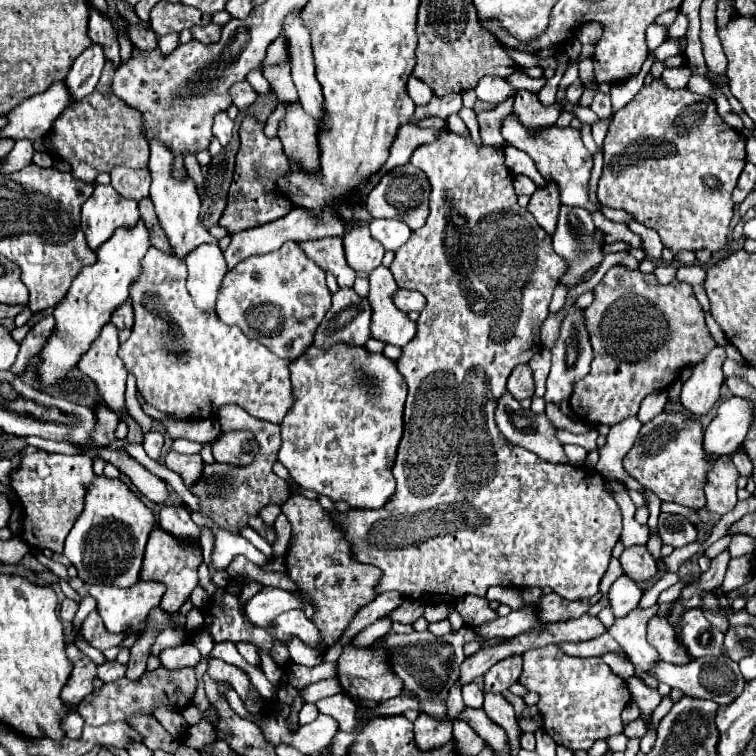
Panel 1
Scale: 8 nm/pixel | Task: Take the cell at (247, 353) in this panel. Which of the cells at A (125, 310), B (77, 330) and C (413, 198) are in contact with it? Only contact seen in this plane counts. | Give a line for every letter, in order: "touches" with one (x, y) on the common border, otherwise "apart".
A: touches (133, 311)
B: touches (140, 272)
C: apart

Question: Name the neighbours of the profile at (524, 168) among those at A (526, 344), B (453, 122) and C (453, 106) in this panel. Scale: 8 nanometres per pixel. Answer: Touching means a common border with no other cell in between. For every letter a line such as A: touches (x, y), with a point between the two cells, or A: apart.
A: touches (505, 163)
B: apart
C: apart

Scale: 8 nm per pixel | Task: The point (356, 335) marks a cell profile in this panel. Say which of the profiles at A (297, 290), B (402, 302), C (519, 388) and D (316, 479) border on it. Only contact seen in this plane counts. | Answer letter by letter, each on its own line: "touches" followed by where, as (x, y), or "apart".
A: touches (322, 320)
B: apart
C: apart
D: touches (339, 342)

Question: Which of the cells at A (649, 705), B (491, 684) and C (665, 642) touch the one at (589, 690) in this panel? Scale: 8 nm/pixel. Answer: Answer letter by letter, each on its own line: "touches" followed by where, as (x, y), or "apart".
A: touches (628, 689)
B: touches (521, 668)
C: apart

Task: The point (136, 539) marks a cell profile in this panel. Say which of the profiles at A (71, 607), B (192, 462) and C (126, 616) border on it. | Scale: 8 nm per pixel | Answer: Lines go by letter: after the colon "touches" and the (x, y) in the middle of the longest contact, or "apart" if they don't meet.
A: apart
B: apart
C: touches (115, 585)

